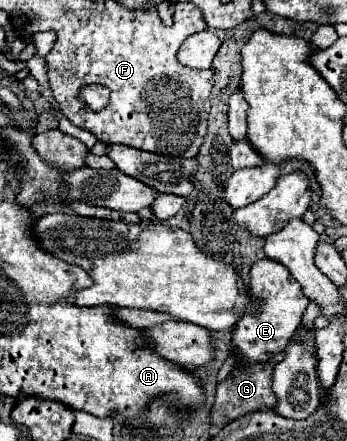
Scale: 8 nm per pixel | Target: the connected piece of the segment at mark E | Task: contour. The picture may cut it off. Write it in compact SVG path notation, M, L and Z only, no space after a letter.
M269 257L259 259L251 267L251 291L255 291L251 295L261 303L255 311L247 311L247 315L235 325L233 349L245 359L245 363L265 363L271 353L281 353L285 349L301 323L309 299L303 295L299 283L291 279L289 269Z

